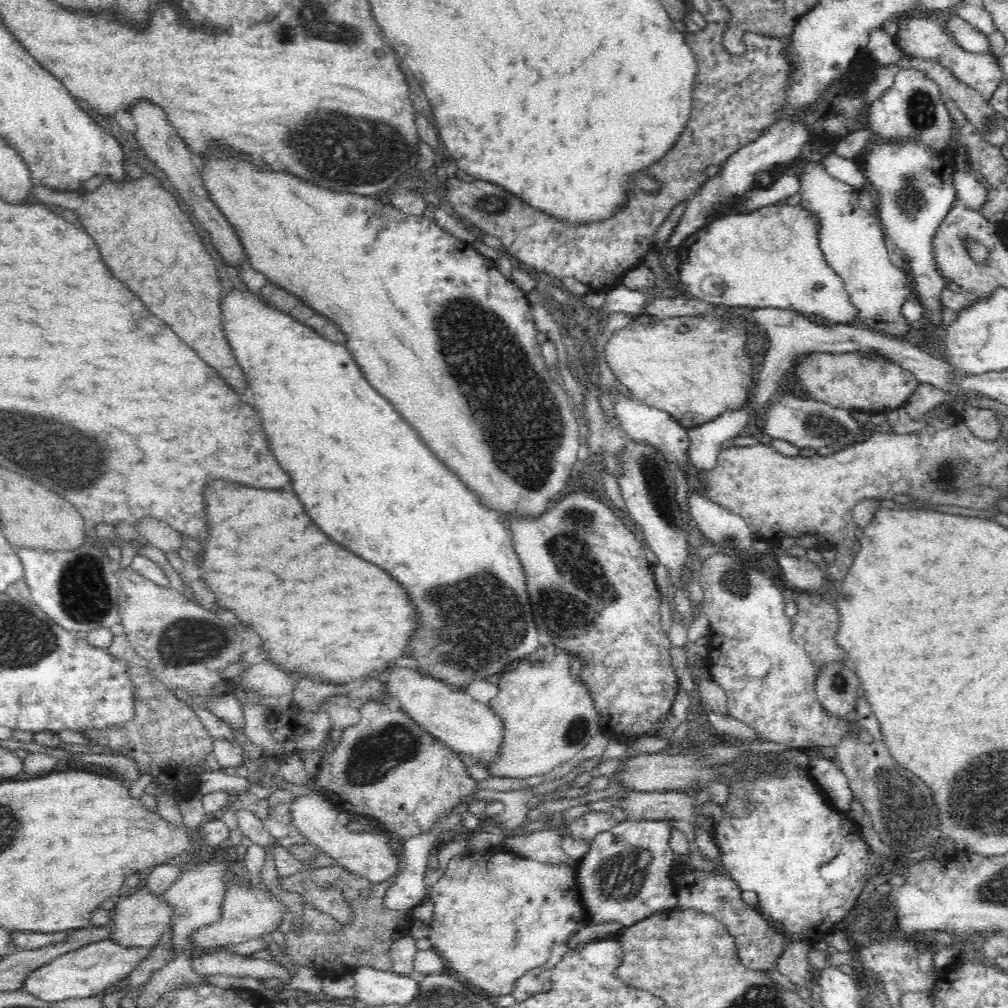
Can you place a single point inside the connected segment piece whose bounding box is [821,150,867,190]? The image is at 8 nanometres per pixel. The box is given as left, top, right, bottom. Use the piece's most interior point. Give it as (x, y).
(846, 170)

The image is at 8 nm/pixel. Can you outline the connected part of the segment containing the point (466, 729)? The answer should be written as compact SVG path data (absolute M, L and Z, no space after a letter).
M393 663L388 664L382 677L388 695L397 698L400 709L406 711L420 727L438 740L439 745L457 753L472 754L482 762L498 757L504 738L504 723L490 704L480 703L460 688L426 676L412 665L396 668Z

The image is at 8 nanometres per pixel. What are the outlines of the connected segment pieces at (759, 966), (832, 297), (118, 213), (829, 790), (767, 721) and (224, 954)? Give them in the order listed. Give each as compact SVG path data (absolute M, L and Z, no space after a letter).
M681 861L671 870L674 889L678 895L678 909L697 909L718 920L735 937L738 957L746 968L767 971L776 968L776 961L782 956L786 945L792 941L764 917L754 905L742 901L742 890L726 875L715 875L713 871L696 870Z
M778 203L746 214L728 213L714 219L707 225L704 225L698 232L691 234L681 245L677 247L677 256L679 257L679 276L680 282L686 288L687 296L700 299L705 303L716 305L717 307L726 307L734 311L742 311L744 308L750 309L790 309L799 313L819 314L832 320L831 324L854 324L858 322L858 310L854 304L850 302L849 294L846 292L845 284L841 276L836 274L833 268L828 266L822 249L819 245L819 222L815 218L813 212L809 212L802 205L789 206L785 203Z
M146 172L141 178L128 178L124 183L104 178L97 190L83 195L34 184L29 198L45 206L55 204L64 210L73 210L77 214L77 225L96 240L102 260L112 274L140 296L150 312L168 322L238 394L246 390L244 371L223 329L220 292L226 285L218 277L218 270L196 228L180 210L176 196L165 190L154 173Z
M810 756L809 773L821 788L832 807L838 811L849 812L854 799L848 777L841 771L836 759L824 756Z
M716 552L703 561L699 582L704 592L701 600L701 612L703 612L709 620L712 644L708 648L708 654L706 656L707 665L709 666L709 672L712 674L714 681L718 682L727 694L729 716L736 718L736 720L740 720L740 722L743 722L746 726L753 728L762 738L767 738L767 740L774 741L776 744L784 744L784 746L791 746L792 748L803 751L816 746L833 746L836 748L838 742L844 738L844 734L850 730L850 725L848 725L846 719L840 720L830 716L817 700L816 681L819 676L819 667L813 663L813 660L807 654L806 650L799 644L796 644L796 641L792 638L792 623L790 623L790 619L784 612L785 603L784 594L782 592L785 588L776 586L774 580L764 573L764 568L756 564L756 562L749 562L749 558L745 558L745 556L741 555Z
M227 948L200 954L193 960L193 968L201 977L216 974L238 978L251 976L260 981L278 978L282 983L288 983L292 978L288 971L274 960L266 962L250 955L233 954Z

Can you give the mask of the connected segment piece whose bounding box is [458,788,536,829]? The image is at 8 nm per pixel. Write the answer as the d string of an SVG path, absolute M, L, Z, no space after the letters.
M488 788L479 789L476 794L470 794L462 798L458 803L469 803L472 799L484 799L487 797L503 802L505 809L500 814L491 818L489 822L499 826L502 829L515 829L521 826L526 820L528 814L528 801L530 797L535 796L531 788L517 789L515 791L494 791Z

